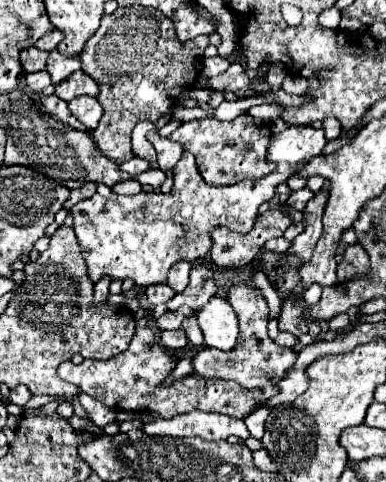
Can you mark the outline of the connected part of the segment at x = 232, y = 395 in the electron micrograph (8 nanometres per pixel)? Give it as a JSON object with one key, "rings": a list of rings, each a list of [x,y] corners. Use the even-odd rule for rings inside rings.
{"rings":[[[136,328],[136,334],[130,342],[130,348],[116,356],[114,360],[84,360],[82,364],[64,362],[58,368],[58,376],[66,382],[72,382],[82,392],[90,394],[92,398],[100,400],[104,406],[112,410],[126,410],[126,412],[152,412],[160,414],[162,418],[172,418],[176,414],[186,414],[192,410],[202,412],[218,412],[232,418],[246,418],[260,406],[264,406],[272,396],[280,392],[276,384],[268,384],[264,388],[246,390],[240,384],[226,382],[226,380],[204,380],[196,374],[184,376],[174,380],[170,386],[164,386],[168,374],[178,364],[176,352],[166,350],[164,346],[156,344],[156,336],[152,328]]]}

